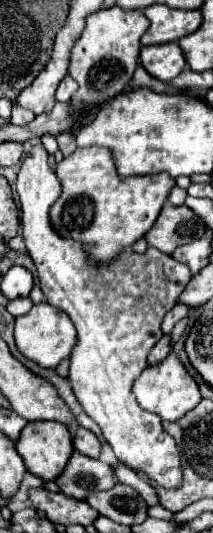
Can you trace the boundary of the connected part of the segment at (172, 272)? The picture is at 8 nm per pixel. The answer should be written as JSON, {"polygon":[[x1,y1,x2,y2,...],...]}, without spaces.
{"polygon":[[32,147,30,155,22,161,20,173,18,173,18,195,20,195,20,211,22,211,22,235,26,249,38,269,38,281,40,289,46,295,46,301,58,309,62,309,72,321,78,331,76,345,70,353,70,383,76,393,76,399,92,417,98,427,102,429,104,439,112,445,116,459,132,471,146,475,150,481,156,481,164,489,180,489,182,485,182,469,180,469,180,453,176,449,174,439,164,431,160,417,154,413,144,411,130,387,140,375,140,371,146,367,146,357,156,345,156,341,162,337,160,323,164,315,176,305,176,297,186,289,188,281,192,279,192,273,186,265,180,265,172,255,160,253,154,247,148,247,142,255,134,253,132,249,124,249,108,263,92,261,92,257,84,251,84,247,78,245,78,241,68,241,52,229,52,221,48,217,50,207,60,197,60,179,48,165,48,153,44,147]]}

